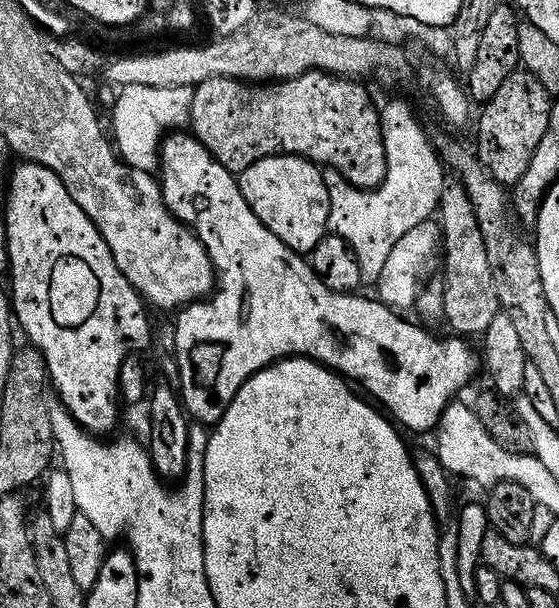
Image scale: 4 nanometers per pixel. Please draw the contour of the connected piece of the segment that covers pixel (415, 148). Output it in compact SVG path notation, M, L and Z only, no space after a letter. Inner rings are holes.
M388 100L379 109L380 129L384 139L384 150L388 169L384 175L384 181L371 190L355 188L349 184L346 178L340 176L338 170L330 167L323 169L326 190L328 191L328 226L335 235L340 236L354 250L354 258L358 258L358 270L362 270L362 281L368 286L375 285L394 242L411 230L418 222L429 219L437 211L440 191L446 179L442 161L436 154L429 133L424 133L420 120L416 117L411 106L404 100Z

